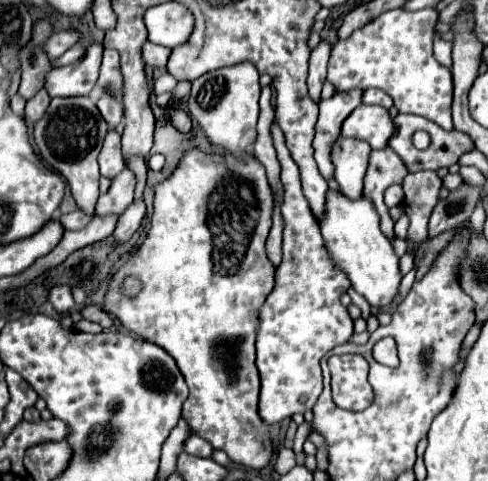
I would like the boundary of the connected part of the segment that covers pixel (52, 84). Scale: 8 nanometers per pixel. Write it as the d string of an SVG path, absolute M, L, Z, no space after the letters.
M92 43L84 57L72 65L52 69L46 73L44 89L50 97L74 97L74 95L88 95L98 79L98 69L102 63L104 47L100 43Z

